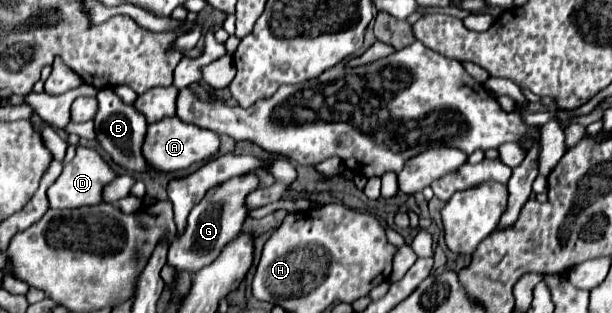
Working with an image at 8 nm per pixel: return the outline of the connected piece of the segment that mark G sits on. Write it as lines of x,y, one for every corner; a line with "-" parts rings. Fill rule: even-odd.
251,173
233,177
221,185
215,185
207,191
207,195
193,207
193,211
187,217
187,227
183,233
175,235
171,245
169,245
169,259
167,263
173,265
179,271
189,271
197,273
199,269
207,267
219,253
223,251
225,245
229,245
239,233
247,217
247,207
245,207
245,195
257,189
259,179

